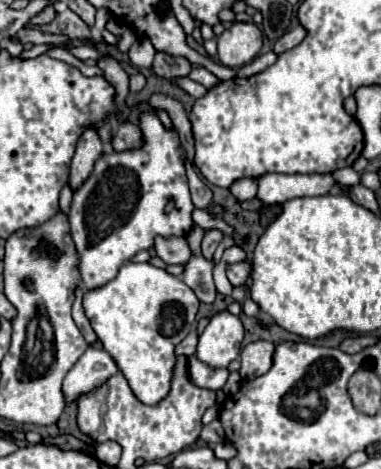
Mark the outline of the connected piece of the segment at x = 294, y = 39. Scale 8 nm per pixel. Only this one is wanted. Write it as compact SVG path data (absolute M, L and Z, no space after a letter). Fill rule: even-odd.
M295 26L293 30L285 32L281 38L277 38L277 40L275 40L273 52L275 52L275 54L283 54L283 52L291 50L293 46L297 46L303 38L305 38L305 28L303 28L303 26Z

